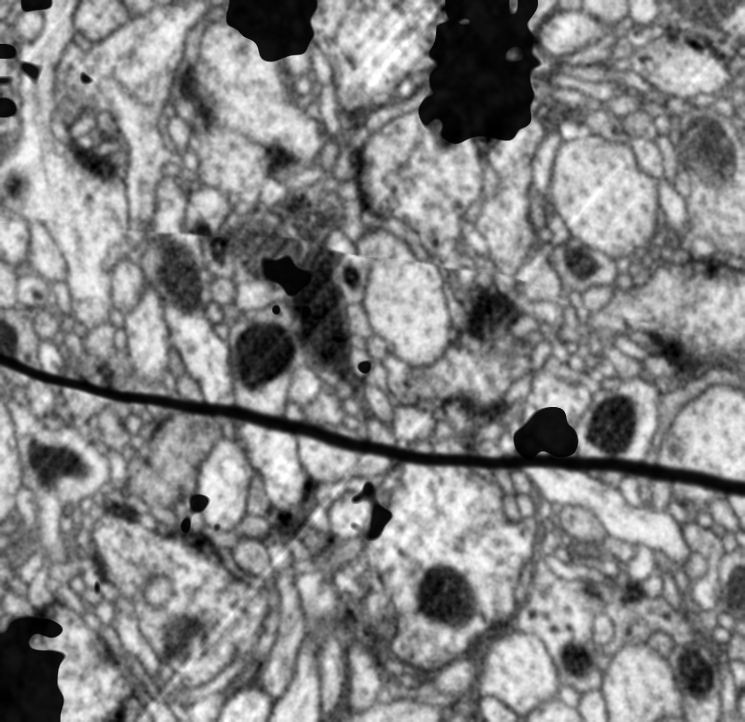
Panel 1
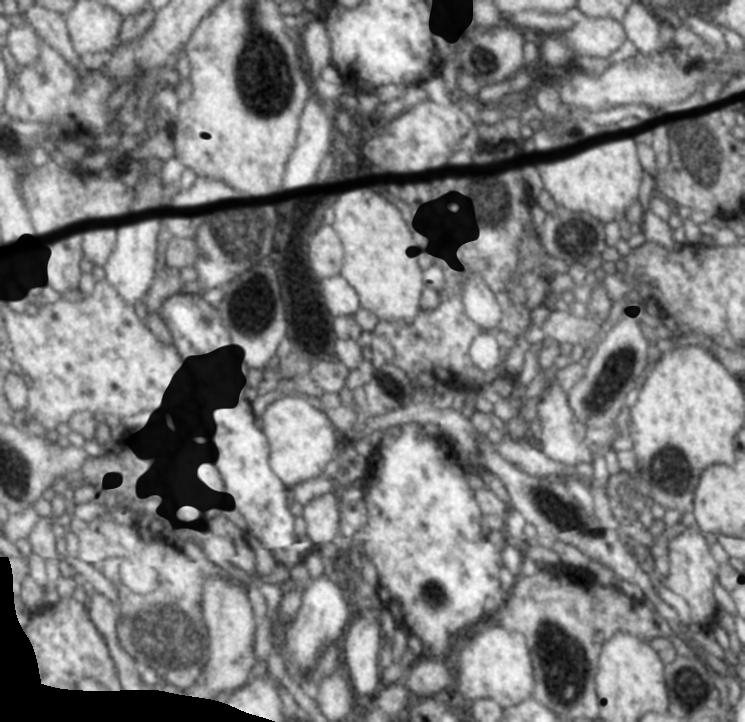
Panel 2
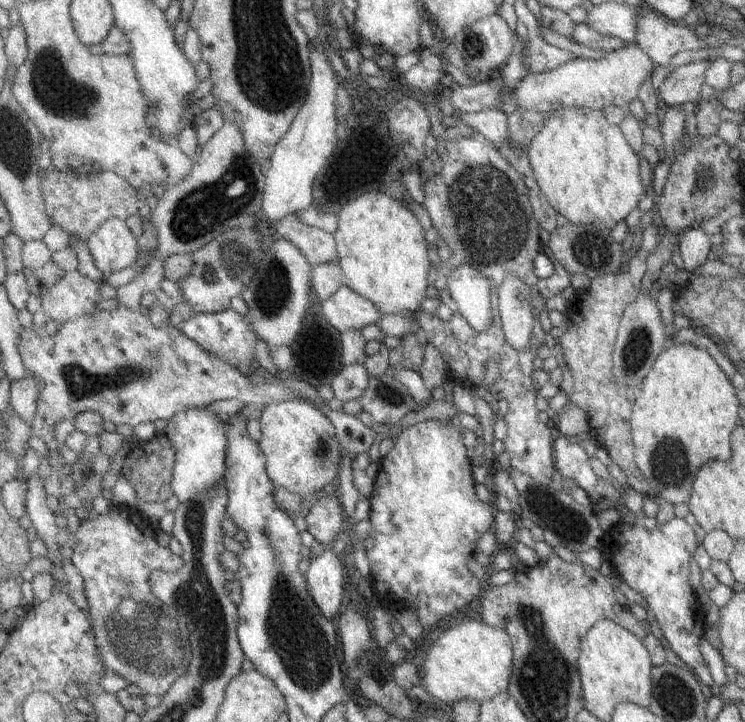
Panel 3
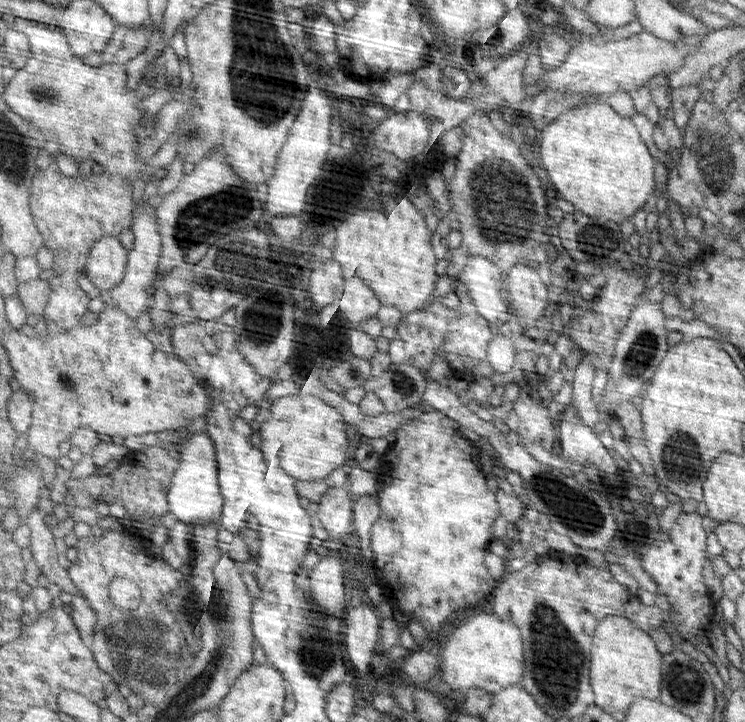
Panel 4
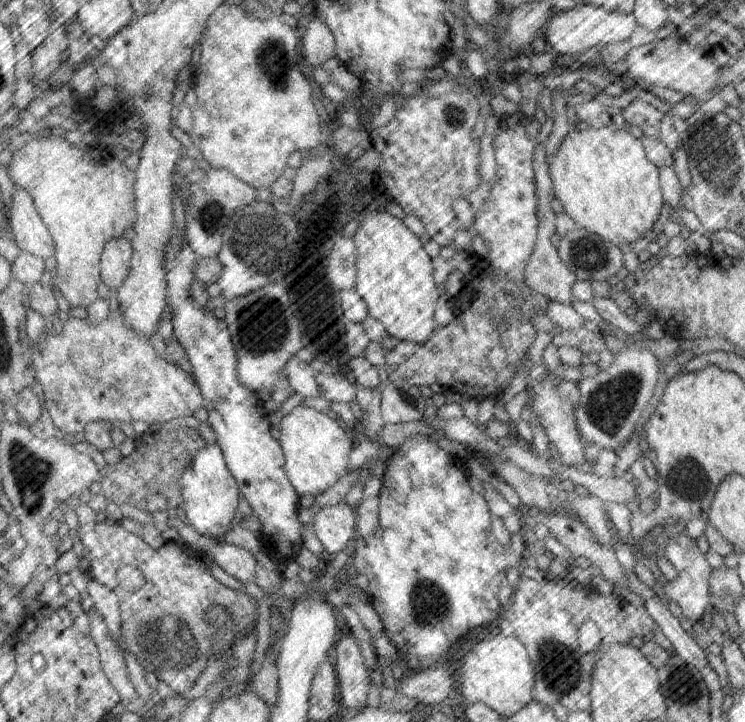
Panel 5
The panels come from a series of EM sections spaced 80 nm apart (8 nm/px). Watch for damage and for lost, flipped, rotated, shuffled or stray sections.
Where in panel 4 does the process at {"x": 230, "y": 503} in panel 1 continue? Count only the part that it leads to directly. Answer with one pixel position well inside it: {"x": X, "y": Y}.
{"x": 195, "y": 498}

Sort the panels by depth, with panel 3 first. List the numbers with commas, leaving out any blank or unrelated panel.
3, 4, 2, 5, 1

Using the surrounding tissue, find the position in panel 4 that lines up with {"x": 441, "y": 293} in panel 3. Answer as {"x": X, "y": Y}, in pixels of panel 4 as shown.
{"x": 447, "y": 281}

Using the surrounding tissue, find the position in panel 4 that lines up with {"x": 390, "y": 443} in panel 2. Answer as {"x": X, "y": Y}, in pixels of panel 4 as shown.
{"x": 407, "y": 440}

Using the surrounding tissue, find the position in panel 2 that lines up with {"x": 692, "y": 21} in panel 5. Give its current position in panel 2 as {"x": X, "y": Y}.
{"x": 685, "y": 31}

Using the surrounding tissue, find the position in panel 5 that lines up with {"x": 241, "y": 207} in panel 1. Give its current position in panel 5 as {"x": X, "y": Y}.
{"x": 252, "y": 196}

